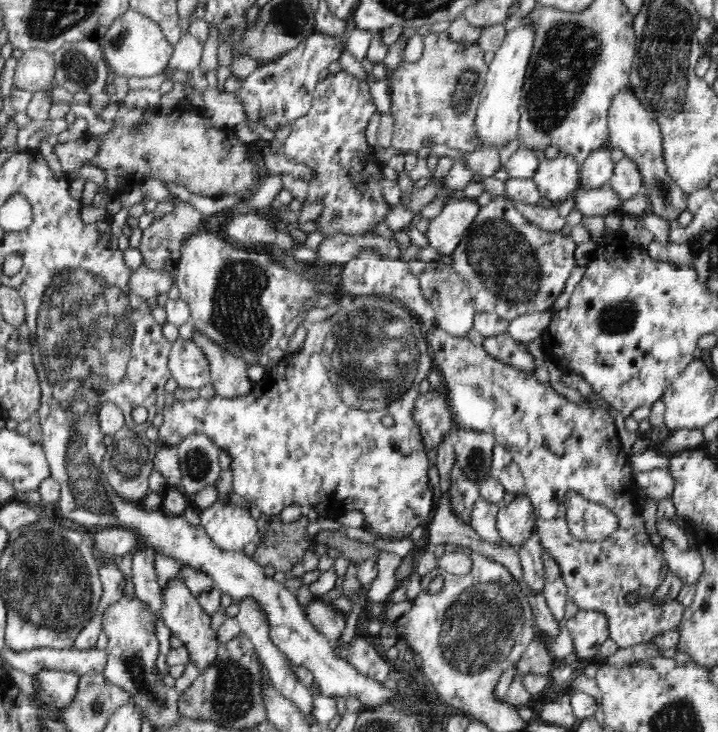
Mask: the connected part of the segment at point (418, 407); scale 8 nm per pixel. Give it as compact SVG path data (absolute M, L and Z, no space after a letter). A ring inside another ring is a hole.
M438 390L426 392L420 398L416 398L412 410L412 419L420 429L421 442L424 447L437 448L443 443L443 438L457 428L453 422L451 408L448 406L446 395Z

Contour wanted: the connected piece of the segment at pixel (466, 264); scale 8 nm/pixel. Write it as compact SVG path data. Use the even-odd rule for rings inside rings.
M493 198L486 206L479 208L478 214L474 219L471 228L466 232L464 238L461 240L457 250L452 256L452 268L466 281L466 284L470 287L470 294L472 297L472 304L476 311L496 313L504 320L514 320L517 316L527 315L528 313L552 311L552 306L558 295L564 289L567 278L572 272L572 268L576 268L576 249L579 245L576 245L576 240L572 239L571 233L569 236L564 236L564 232L549 232L540 228L539 225L535 225L529 220L524 218L524 215L514 207L512 199L506 198Z

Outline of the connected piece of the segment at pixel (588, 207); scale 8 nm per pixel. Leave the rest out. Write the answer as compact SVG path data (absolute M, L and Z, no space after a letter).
M607 184L596 190L577 189L573 194L573 208L583 217L603 216L620 211L622 202Z

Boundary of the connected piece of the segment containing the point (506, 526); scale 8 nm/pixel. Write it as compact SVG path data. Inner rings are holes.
M525 493L497 512L497 529L503 540L515 548L535 532L537 514Z

